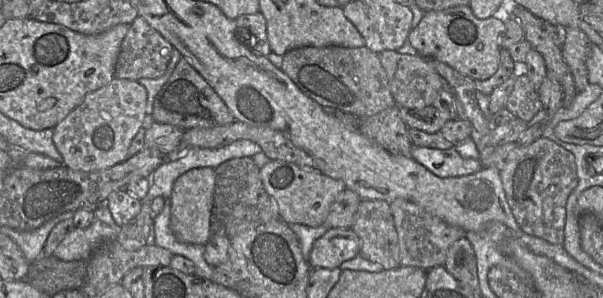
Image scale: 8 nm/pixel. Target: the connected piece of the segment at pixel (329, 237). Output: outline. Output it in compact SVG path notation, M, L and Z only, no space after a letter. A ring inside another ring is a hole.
M330 228L312 247L311 268L334 269L360 254L360 239L352 228Z

